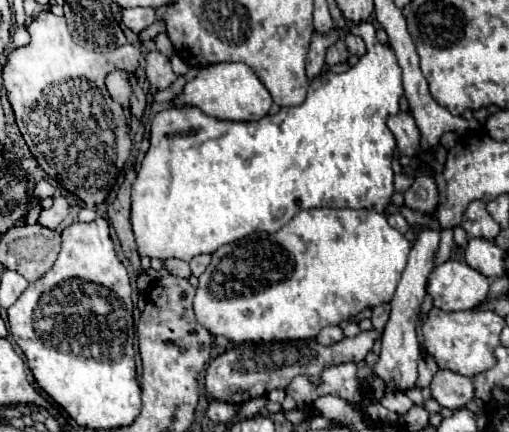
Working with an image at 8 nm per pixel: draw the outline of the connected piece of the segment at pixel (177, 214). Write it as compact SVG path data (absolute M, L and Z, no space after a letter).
M362 22L362 24L354 26L350 32L362 34L362 40L366 42L368 52L348 72L334 74L334 72L326 70L320 76L316 76L310 82L308 96L300 106L282 108L278 114L266 116L258 122L216 120L216 118L206 116L202 110L190 108L190 106L186 106L186 108L172 106L168 110L162 110L160 114L156 114L156 118L152 120L150 150L146 152L146 156L138 168L138 176L132 184L132 232L134 232L136 248L138 248L140 256L148 256L150 260L160 258L162 262L168 258L178 258L178 260L190 262L198 254L214 254L220 246L230 244L234 240L240 240L244 236L250 236L254 232L276 232L284 224L288 224L288 220L292 220L292 216L296 216L296 212L312 210L312 208L326 208L326 206L328 208L372 208L372 210L384 214L384 208L390 204L390 196L394 192L392 156L394 156L394 148L396 148L396 140L386 126L386 118L390 114L398 112L398 98L402 96L402 70L396 62L392 48L382 46L376 40L376 30L370 22Z

